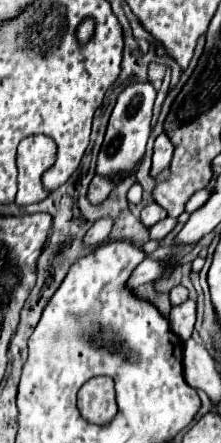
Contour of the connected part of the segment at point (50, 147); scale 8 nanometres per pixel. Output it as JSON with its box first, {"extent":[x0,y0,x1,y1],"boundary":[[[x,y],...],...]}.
{"extent":[16,135,56,207],"boundary":[[[30,135],[18,145],[18,191],[16,205],[24,207],[42,201],[48,193],[42,187],[42,173],[56,159],[56,143],[46,135]]]}

